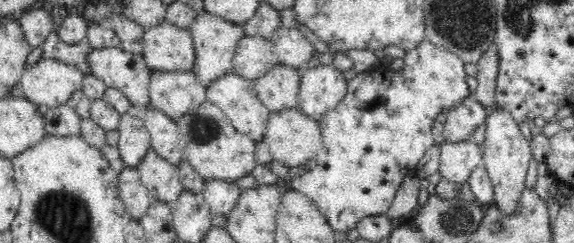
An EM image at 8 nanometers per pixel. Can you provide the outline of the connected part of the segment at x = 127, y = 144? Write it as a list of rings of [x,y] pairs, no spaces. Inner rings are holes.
[[[129,113],[121,115],[119,127],[118,152],[124,166],[135,167],[151,149],[151,138],[143,119],[131,116]]]

